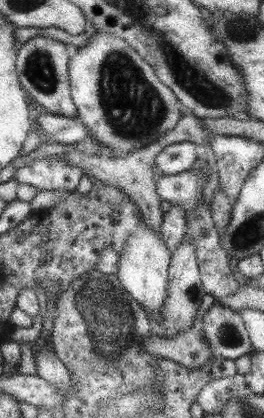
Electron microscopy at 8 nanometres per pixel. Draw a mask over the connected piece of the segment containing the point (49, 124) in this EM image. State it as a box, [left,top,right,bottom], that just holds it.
[35,112,89,144]

